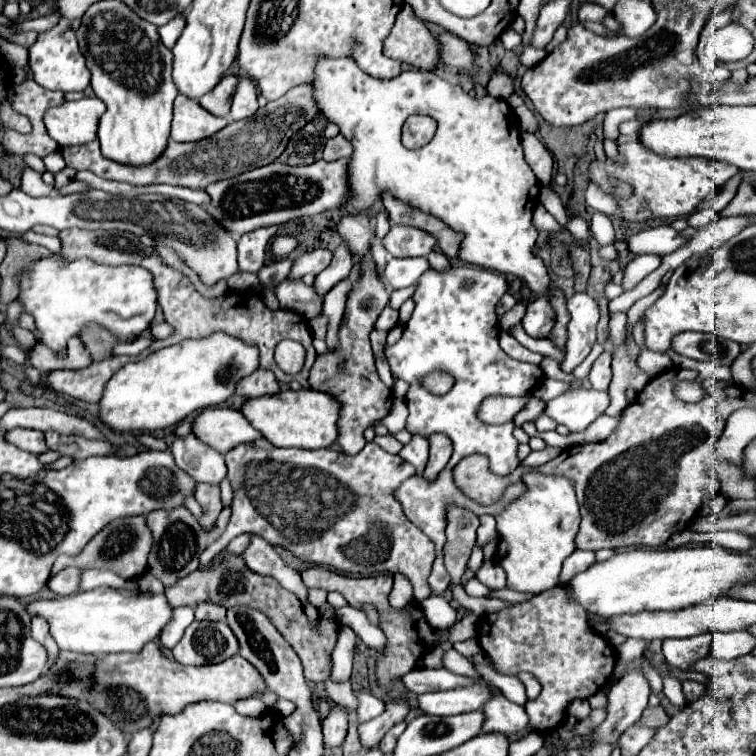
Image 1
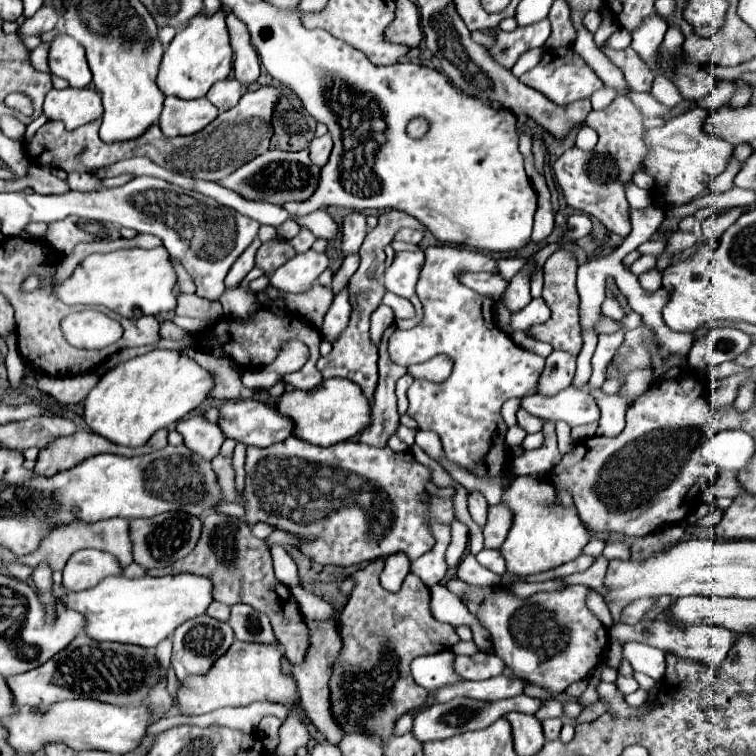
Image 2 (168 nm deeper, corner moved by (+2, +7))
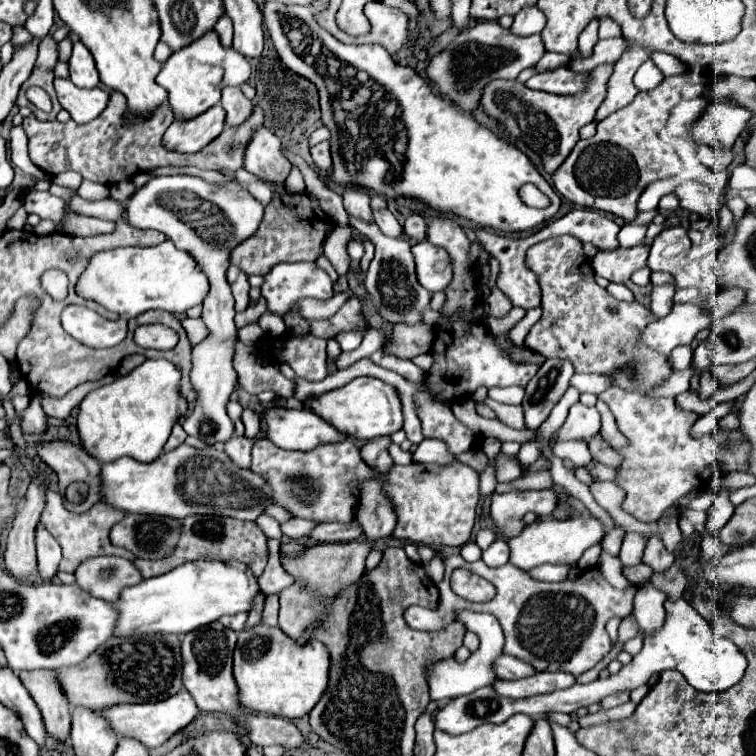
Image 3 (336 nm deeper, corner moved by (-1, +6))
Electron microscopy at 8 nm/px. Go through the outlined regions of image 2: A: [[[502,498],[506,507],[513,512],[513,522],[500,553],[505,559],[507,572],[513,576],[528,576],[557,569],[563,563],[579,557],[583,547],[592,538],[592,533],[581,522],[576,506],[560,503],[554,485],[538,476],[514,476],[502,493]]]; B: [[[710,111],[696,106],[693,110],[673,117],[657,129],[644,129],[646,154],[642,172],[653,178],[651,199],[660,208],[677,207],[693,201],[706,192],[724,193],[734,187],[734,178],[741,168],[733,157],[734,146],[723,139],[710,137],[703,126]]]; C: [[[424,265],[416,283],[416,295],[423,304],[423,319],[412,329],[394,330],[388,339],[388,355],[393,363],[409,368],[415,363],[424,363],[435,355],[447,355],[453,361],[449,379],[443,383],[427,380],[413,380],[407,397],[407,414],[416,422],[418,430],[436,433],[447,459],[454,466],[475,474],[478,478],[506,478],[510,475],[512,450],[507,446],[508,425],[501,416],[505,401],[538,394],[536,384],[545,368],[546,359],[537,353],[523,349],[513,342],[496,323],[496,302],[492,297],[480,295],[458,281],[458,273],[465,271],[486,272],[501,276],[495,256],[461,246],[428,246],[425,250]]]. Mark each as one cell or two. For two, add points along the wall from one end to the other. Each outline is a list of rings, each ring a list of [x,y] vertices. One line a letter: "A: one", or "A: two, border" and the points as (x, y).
A: one
B: two, border (733, 157), (728, 161), (726, 169), (707, 187), (708, 191)
C: one

